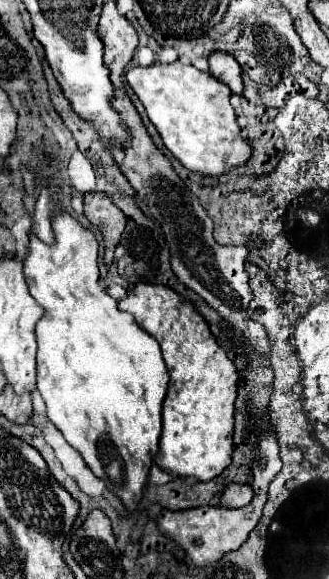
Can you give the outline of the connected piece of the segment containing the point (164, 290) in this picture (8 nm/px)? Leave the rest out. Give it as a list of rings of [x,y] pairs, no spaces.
[[[137,282],[119,302],[119,308],[133,314],[135,320],[157,338],[171,376],[163,402],[163,432],[155,464],[183,478],[193,476],[201,482],[213,480],[231,464],[233,454],[233,402],[239,388],[235,364],[217,344],[209,324],[195,306],[163,284]]]

